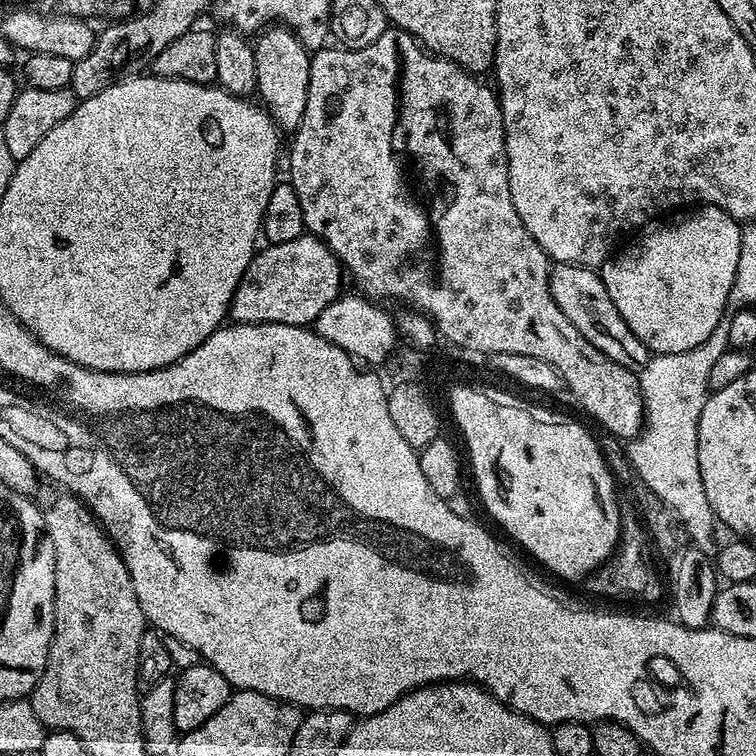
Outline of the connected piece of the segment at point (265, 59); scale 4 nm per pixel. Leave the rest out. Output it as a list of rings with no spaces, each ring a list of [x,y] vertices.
[[[269,26],[255,37],[253,54],[259,103],[272,117],[281,133],[295,133],[296,127],[302,122],[302,114],[306,114],[306,94],[310,90],[312,57],[308,49],[302,46],[300,39],[289,28]]]

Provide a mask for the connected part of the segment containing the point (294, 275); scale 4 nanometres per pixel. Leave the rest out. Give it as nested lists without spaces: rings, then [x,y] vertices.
[[[314,235],[268,244],[252,257],[234,290],[231,319],[238,324],[311,325],[342,294],[340,276],[342,280],[340,259]]]

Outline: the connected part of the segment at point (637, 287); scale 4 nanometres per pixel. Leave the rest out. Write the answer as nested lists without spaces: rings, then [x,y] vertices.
[[[701,204],[687,214],[653,223],[643,233],[645,236],[641,238],[640,245],[625,243],[604,261],[599,274],[606,286],[606,294],[610,294],[610,302],[618,306],[618,314],[622,314],[626,326],[634,330],[649,353],[682,354],[686,350],[694,350],[694,346],[702,346],[702,342],[714,334],[714,326],[725,319],[724,308],[729,307],[728,295],[738,274],[741,231],[741,221],[726,214],[726,210],[713,204]]]

